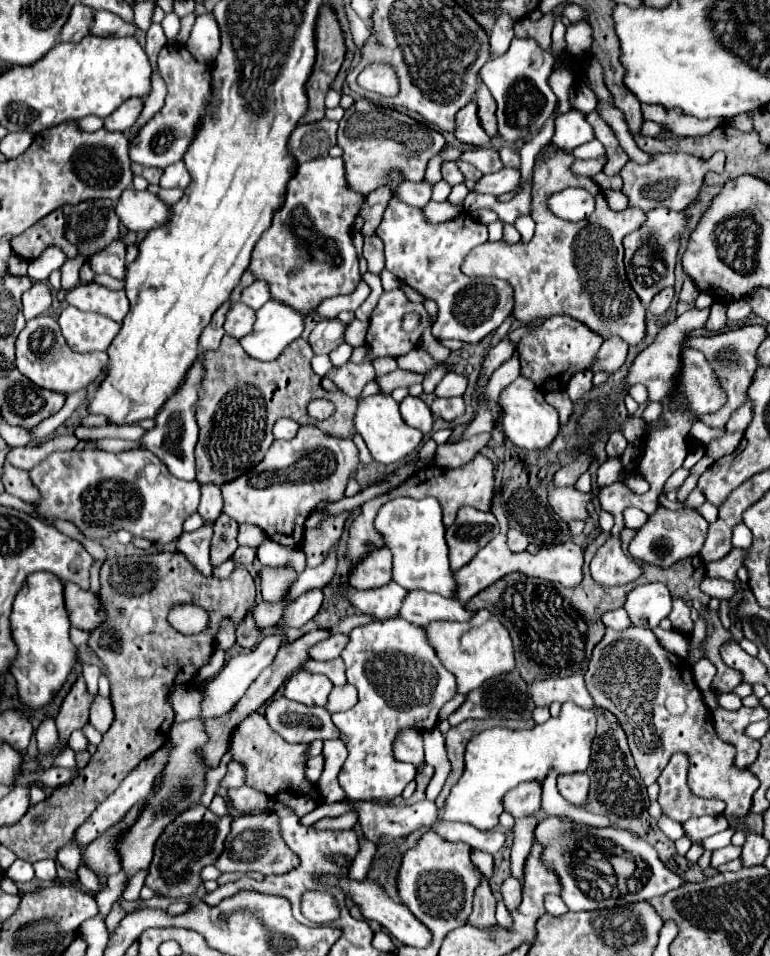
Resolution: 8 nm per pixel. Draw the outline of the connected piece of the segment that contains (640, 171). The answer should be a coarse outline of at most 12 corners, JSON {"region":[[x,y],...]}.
{"region":[[683,152],[655,154],[621,170],[629,206],[651,212],[695,202],[711,160]]}

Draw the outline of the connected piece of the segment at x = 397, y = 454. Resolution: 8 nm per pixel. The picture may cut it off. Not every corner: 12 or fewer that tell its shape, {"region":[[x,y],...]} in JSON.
{"region":[[387,394],[357,398],[355,430],[373,460],[399,464],[423,432]]}

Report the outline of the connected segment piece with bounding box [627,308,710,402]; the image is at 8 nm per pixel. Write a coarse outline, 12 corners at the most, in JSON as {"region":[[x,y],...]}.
{"region":[[689,308],[641,350],[627,384],[659,402],[675,384],[681,346],[710,308]]}

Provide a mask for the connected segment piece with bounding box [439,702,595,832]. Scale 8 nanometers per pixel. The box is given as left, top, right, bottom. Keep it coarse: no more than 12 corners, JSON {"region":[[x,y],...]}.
{"region":[[595,714],[473,736],[439,820],[497,826],[505,792],[585,772]]}

